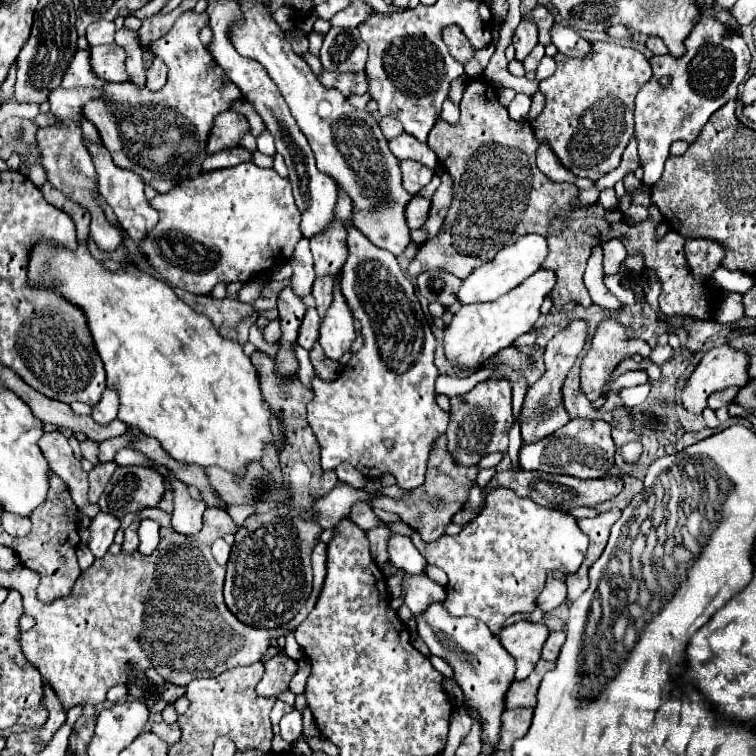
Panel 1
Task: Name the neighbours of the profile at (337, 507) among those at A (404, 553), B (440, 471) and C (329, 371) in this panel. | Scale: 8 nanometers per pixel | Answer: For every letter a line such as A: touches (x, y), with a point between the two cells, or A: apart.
A: apart
B: touches (368, 494)
C: apart

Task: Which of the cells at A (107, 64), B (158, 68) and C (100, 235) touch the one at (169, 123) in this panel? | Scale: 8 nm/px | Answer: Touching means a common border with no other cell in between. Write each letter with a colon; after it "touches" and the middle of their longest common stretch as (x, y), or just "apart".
A: touches (100, 78)
B: touches (166, 76)
C: touches (91, 99)

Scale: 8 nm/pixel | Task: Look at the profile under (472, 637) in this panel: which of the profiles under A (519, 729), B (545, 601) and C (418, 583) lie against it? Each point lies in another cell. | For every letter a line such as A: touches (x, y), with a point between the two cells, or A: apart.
A: touches (501, 729)
B: apart
C: touches (427, 608)

